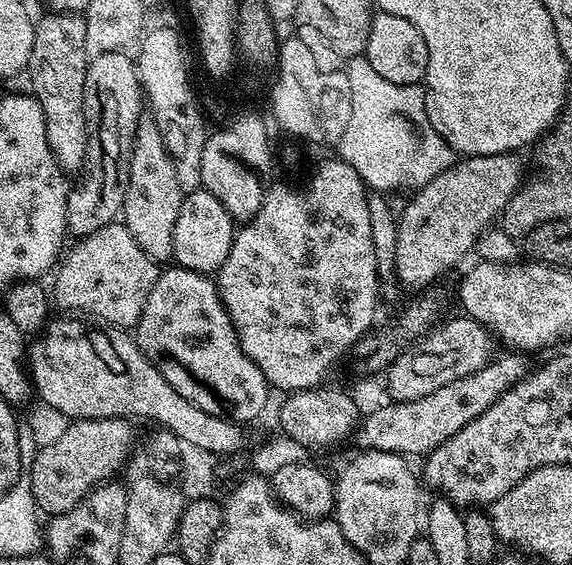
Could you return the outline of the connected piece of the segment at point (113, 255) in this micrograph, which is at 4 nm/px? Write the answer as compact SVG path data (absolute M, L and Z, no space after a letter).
M122 221L104 225L96 229L96 233L81 236L75 243L78 244L65 252L53 272L53 302L58 302L66 313L81 313L106 325L133 328L148 301L148 293L152 293L152 285L158 279L159 264L136 245L132 233Z

